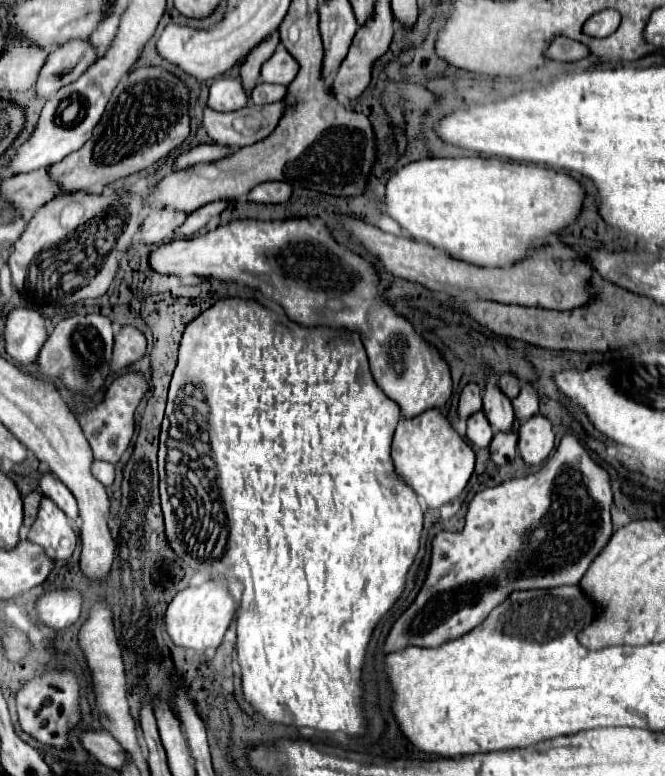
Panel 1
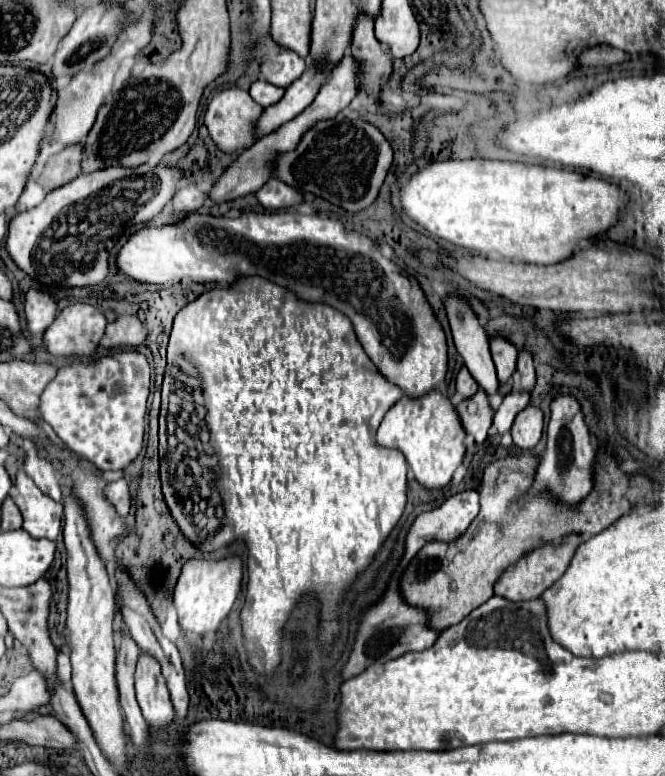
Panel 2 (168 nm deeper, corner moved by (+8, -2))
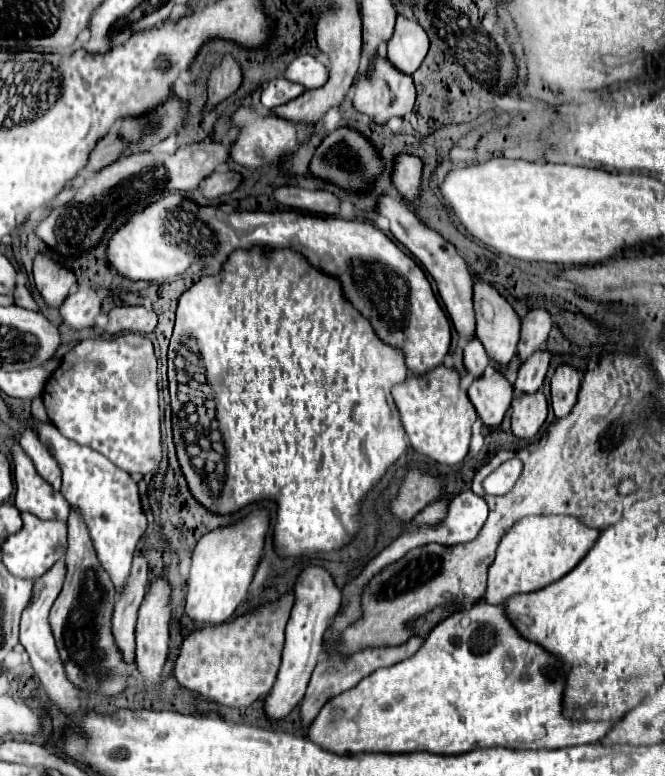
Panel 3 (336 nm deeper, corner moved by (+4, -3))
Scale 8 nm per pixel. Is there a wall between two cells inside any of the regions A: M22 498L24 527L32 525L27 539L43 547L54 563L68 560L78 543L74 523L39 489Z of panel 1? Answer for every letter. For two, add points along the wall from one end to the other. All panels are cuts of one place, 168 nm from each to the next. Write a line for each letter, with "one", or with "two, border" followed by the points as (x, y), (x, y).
A: two, border (41, 494), (37, 510), (32, 525)

